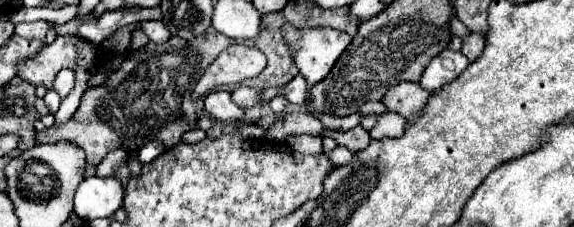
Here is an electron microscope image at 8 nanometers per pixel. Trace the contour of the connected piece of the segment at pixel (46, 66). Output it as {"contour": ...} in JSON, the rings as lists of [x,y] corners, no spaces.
{"contour":[[[59,36],[57,42],[53,42],[51,46],[43,46],[43,52],[39,52],[39,56],[23,60],[23,64],[19,64],[17,76],[33,86],[43,84],[47,90],[51,90],[59,70],[75,68],[77,58],[75,42],[77,42],[75,36]]]}

